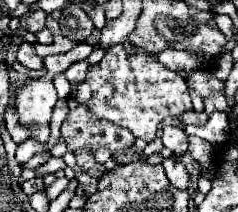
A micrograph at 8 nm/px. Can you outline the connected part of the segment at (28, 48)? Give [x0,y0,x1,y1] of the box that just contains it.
[17,41,43,71]

